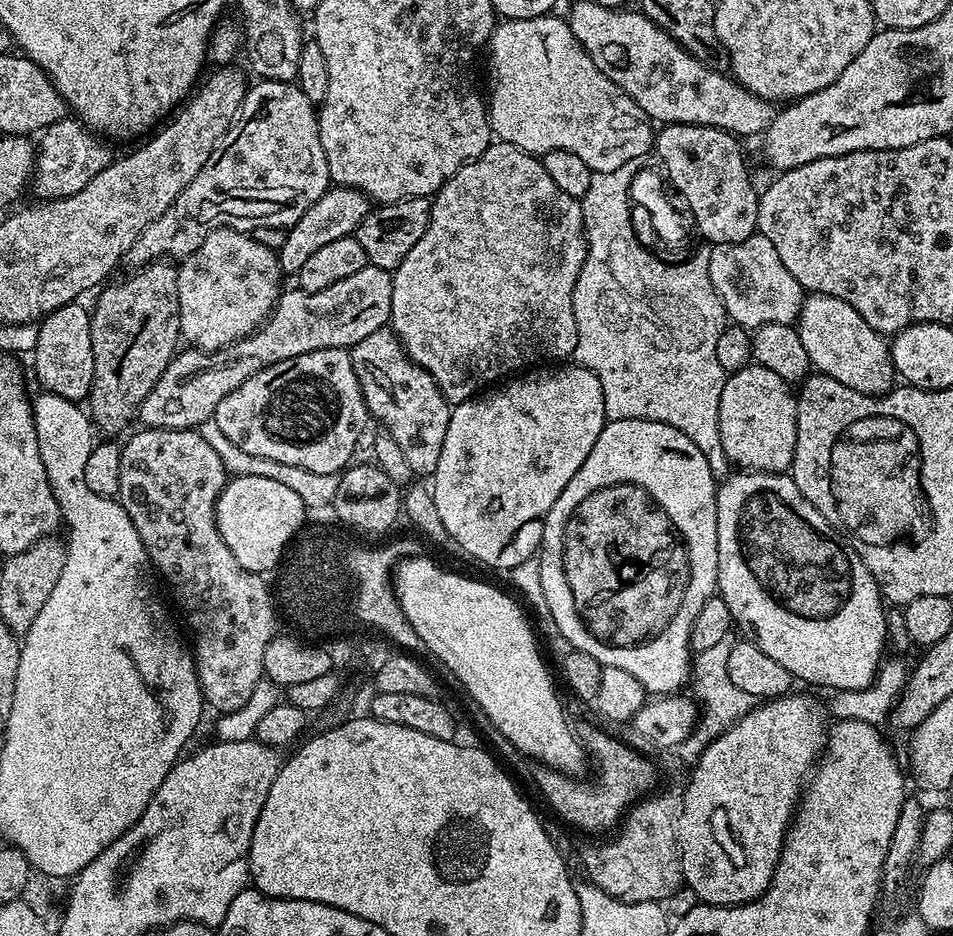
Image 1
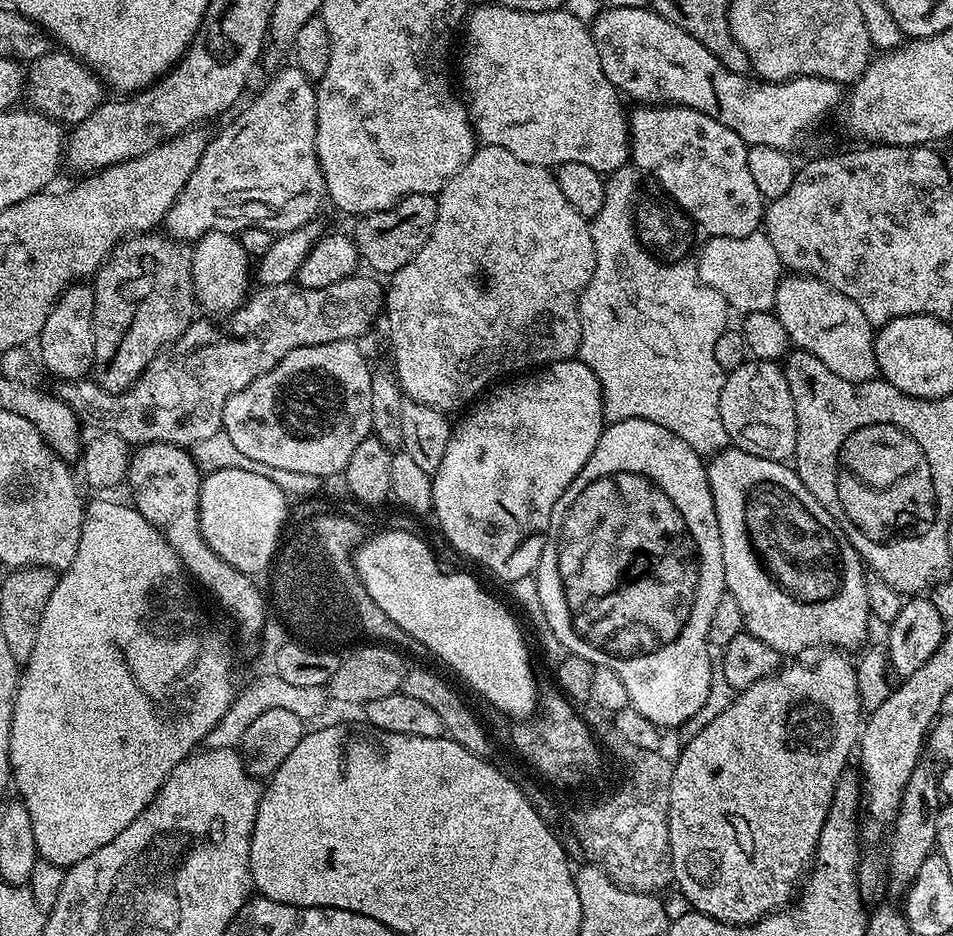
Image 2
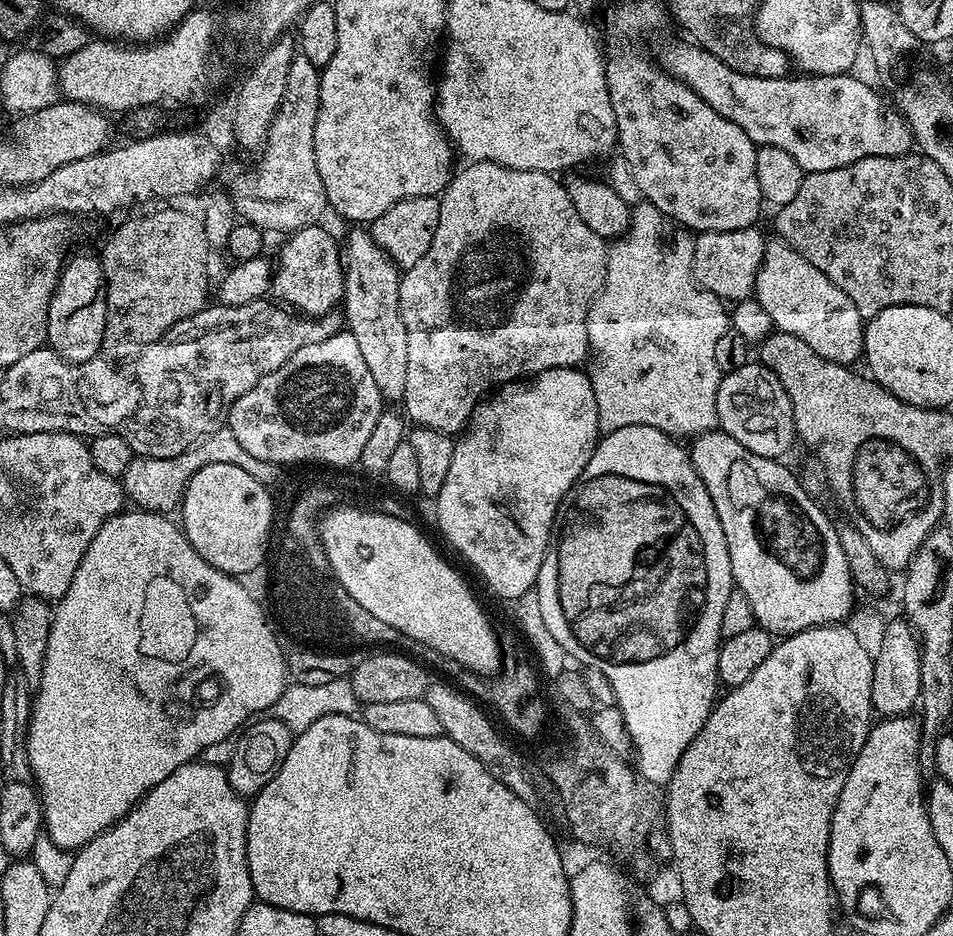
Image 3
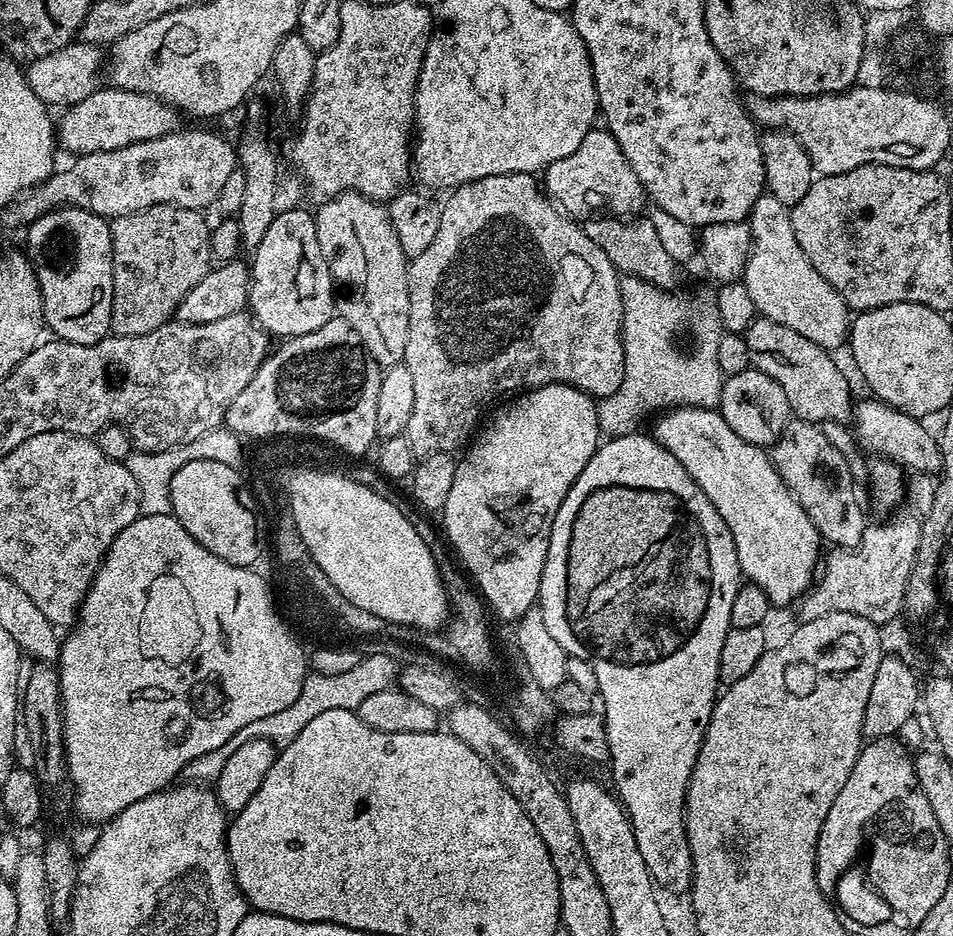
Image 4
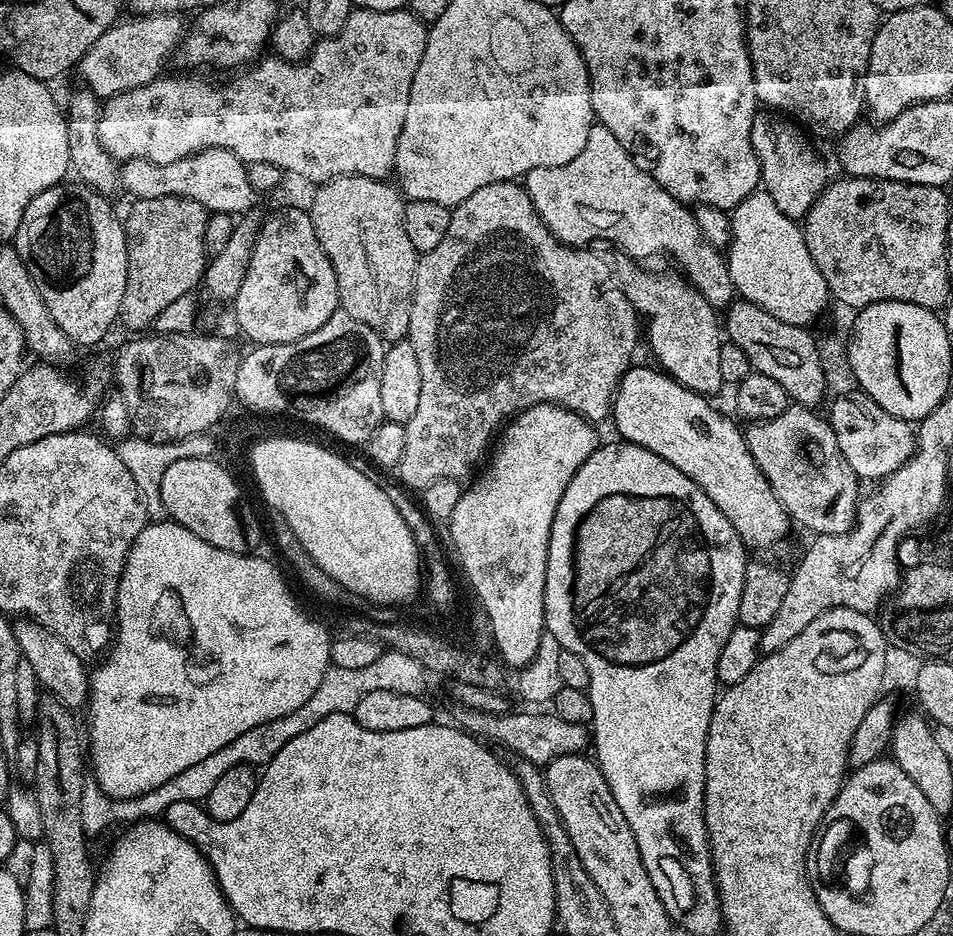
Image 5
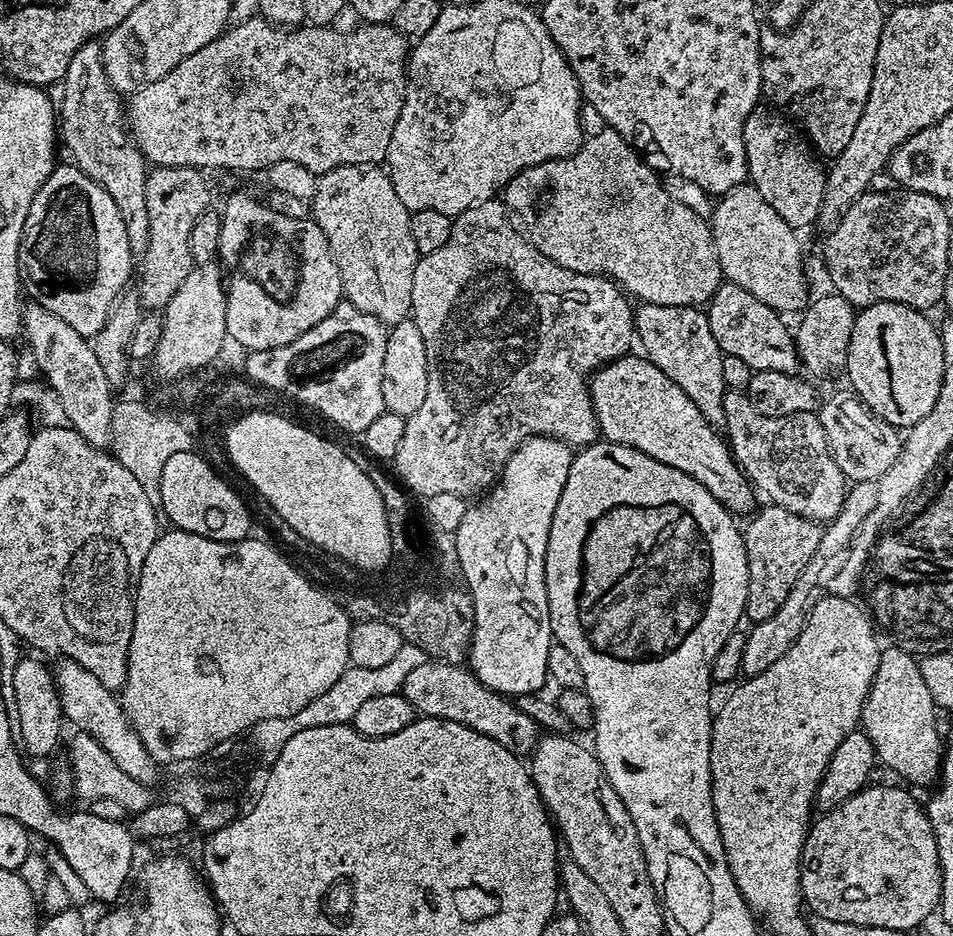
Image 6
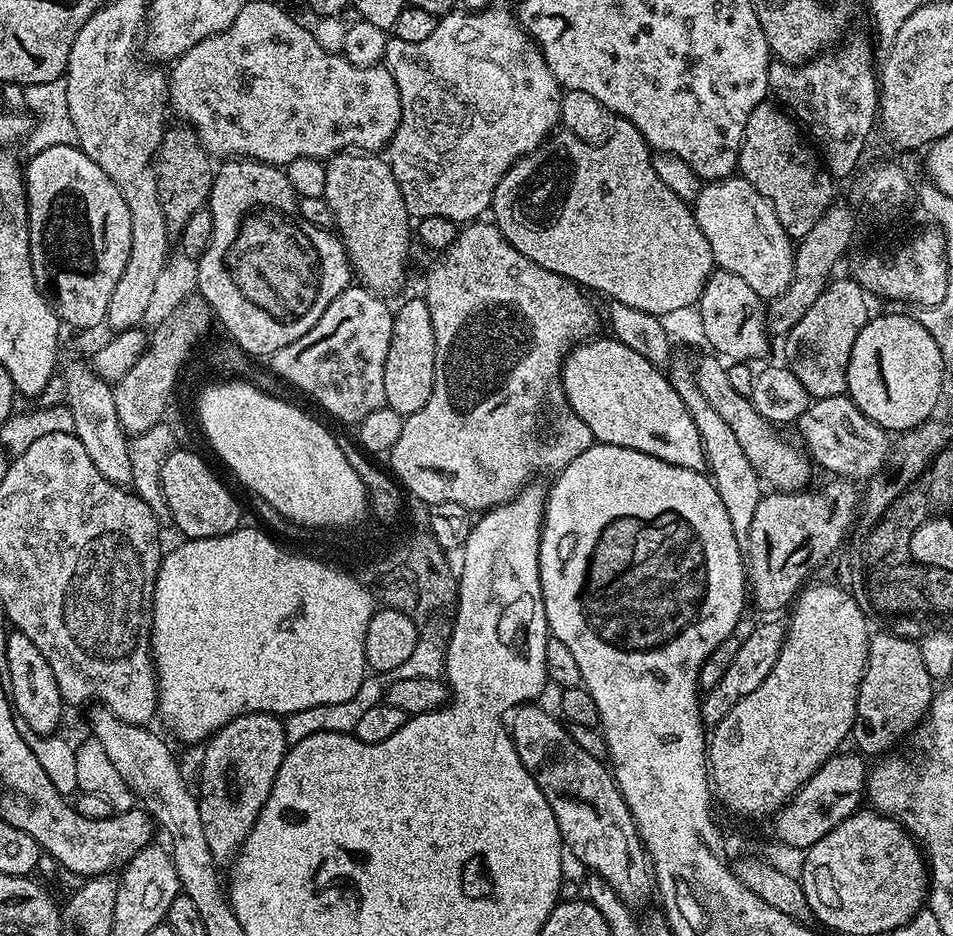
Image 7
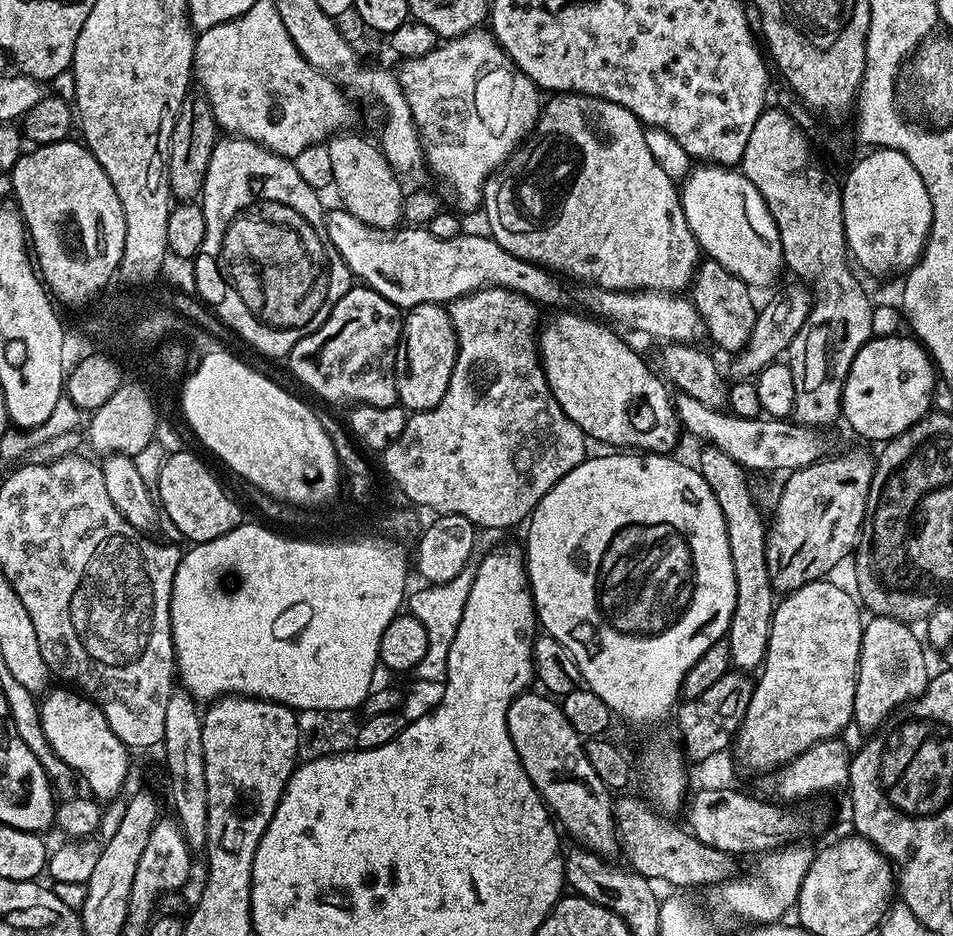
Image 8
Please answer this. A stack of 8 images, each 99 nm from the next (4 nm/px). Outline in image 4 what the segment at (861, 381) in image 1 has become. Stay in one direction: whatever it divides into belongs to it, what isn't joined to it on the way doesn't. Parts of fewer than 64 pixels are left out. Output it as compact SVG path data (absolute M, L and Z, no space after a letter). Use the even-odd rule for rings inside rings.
M770 194L760 196L746 223L752 235L752 249L742 282L750 298L754 298L757 313L763 319L790 326L790 330L823 348L837 350L843 344L845 347L850 336L850 309L838 290L810 266L810 258L806 258L802 246L798 246L789 205L778 202L778 198Z

